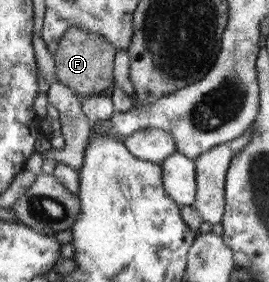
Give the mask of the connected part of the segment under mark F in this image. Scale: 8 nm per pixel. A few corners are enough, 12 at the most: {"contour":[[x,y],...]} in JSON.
{"contour":[[71,27],[54,52],[56,78],[80,97],[114,82],[116,48]]}

